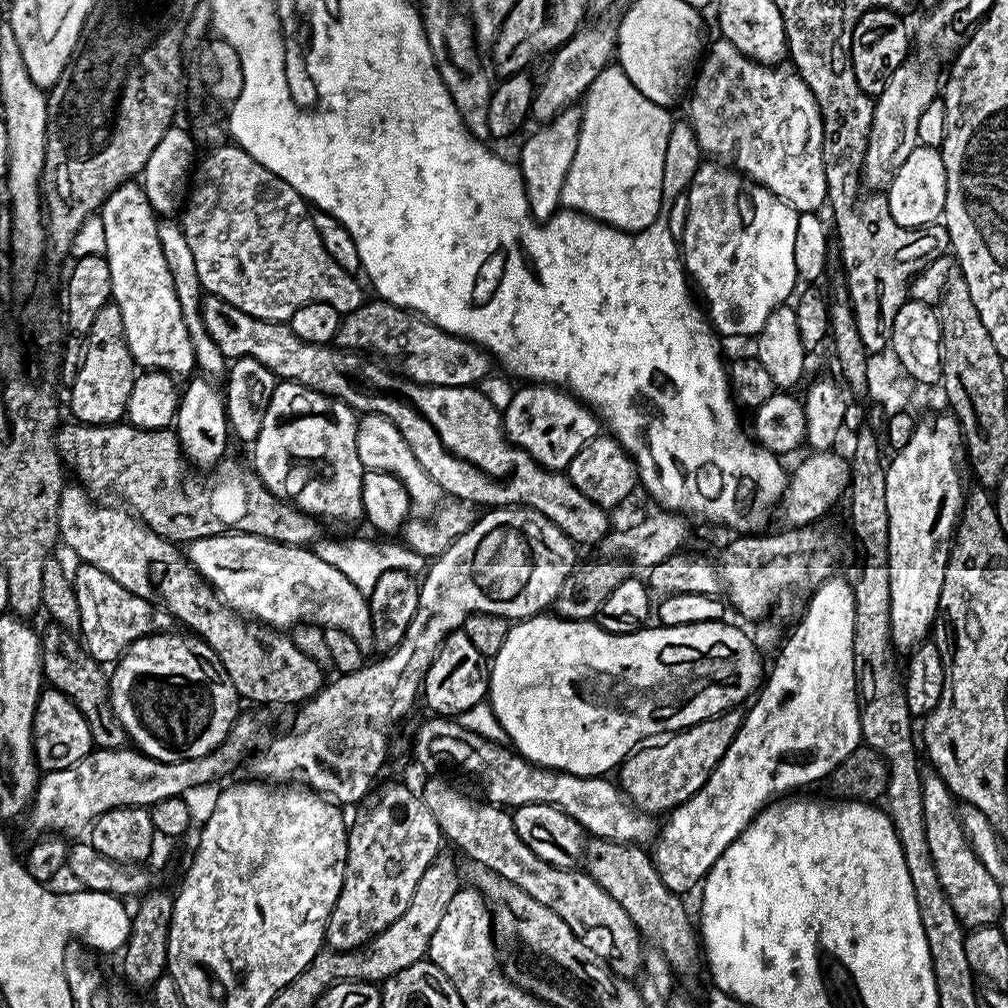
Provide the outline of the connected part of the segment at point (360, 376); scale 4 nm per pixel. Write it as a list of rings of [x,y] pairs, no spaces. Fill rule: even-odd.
[[[205,295],[200,306],[200,313],[210,338],[214,338],[218,350],[222,350],[222,354],[229,361],[254,358],[262,362],[262,366],[266,366],[281,381],[293,380],[295,384],[301,384],[310,390],[318,390],[327,396],[334,396],[344,404],[349,404],[357,413],[373,412],[376,416],[385,416],[383,419],[389,424],[398,426],[398,430],[404,433],[406,442],[413,446],[419,446],[423,440],[436,440],[437,446],[442,451],[449,452],[454,459],[461,460],[466,467],[472,468],[472,480],[476,483],[452,484],[449,488],[447,485],[446,492],[449,497],[465,501],[473,506],[488,504],[484,506],[489,509],[518,507],[538,510],[538,514],[550,518],[550,522],[554,522],[554,526],[561,528],[577,546],[599,545],[600,541],[608,535],[609,513],[594,502],[590,502],[590,498],[586,498],[586,494],[582,494],[578,486],[570,483],[563,471],[543,468],[541,464],[534,462],[534,458],[530,458],[530,454],[526,454],[521,448],[511,444],[504,434],[502,412],[490,404],[480,392],[479,387],[451,388],[450,386],[419,384],[359,352],[350,352],[339,346],[302,342],[302,338],[298,338],[298,334],[294,334],[294,330],[290,330],[287,323],[254,318],[246,314],[246,310],[238,310],[238,306],[230,306],[230,302],[217,296]]]

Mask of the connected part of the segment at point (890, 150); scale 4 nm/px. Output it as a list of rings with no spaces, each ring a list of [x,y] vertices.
[[[905,62],[890,74],[890,82],[882,90],[880,96],[875,97],[872,105],[872,125],[868,135],[868,145],[864,151],[864,167],[862,169],[862,180],[869,189],[884,190],[887,189],[889,182],[892,181],[892,175],[910,158],[910,154],[920,144],[918,136],[918,122],[921,121],[921,115],[925,113],[926,106],[938,98],[938,80],[932,72],[927,72],[924,68],[915,68],[912,62]]]

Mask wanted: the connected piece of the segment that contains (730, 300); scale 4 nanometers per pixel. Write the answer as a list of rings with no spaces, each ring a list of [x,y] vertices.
[[[724,162],[701,163],[686,191],[687,200],[688,213],[684,216],[684,236],[682,232],[684,270],[688,273],[695,291],[704,295],[702,304],[707,317],[721,337],[756,338],[766,326],[766,318],[770,318],[776,308],[787,305],[797,291],[794,238],[798,227],[798,213],[770,190],[761,184],[752,183]]]

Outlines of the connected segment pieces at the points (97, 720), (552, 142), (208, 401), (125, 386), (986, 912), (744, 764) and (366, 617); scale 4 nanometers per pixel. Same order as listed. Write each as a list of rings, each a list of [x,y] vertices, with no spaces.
[[[48,626],[48,629],[42,632],[42,667],[45,681],[62,694],[66,694],[66,698],[70,698],[70,702],[74,702],[74,706],[82,710],[96,748],[114,750],[129,747],[129,738],[124,732],[124,727],[116,722],[116,715],[112,709],[109,673],[93,656],[83,650],[78,651],[75,635],[66,634],[59,626]]]
[[[571,106],[562,110],[553,120],[541,123],[537,128],[540,129],[530,133],[520,148],[518,167],[524,179],[532,217],[543,222],[561,207],[562,185],[566,182],[566,174],[570,174],[570,162],[574,162],[574,150],[578,148],[580,108]]]
[[[196,374],[188,382],[189,384],[186,386],[184,384],[179,393],[174,431],[189,465],[200,470],[207,470],[216,467],[218,461],[225,459],[227,452],[224,451],[228,448],[228,440],[230,441],[228,411],[224,405],[221,385],[216,385],[219,383],[215,379]]]
[[[114,302],[102,306],[94,322],[90,322],[90,330],[83,341],[84,361],[79,361],[76,377],[70,386],[72,392],[68,396],[68,408],[72,411],[71,419],[82,424],[118,424],[125,419],[127,402],[138,375],[136,359],[130,354],[130,346],[126,342],[126,330],[122,326],[122,310]]]
[[[928,770],[921,778],[922,811],[925,819],[926,840],[929,843],[930,856],[938,874],[942,890],[948,895],[954,913],[965,929],[981,928],[987,924],[996,924],[1001,919],[1005,893],[998,886],[990,870],[982,866],[978,854],[970,846],[960,821],[958,801],[952,791],[942,782],[935,770]]]
[[[832,575],[807,597],[808,609],[804,617],[797,622],[796,629],[789,636],[787,633],[782,647],[775,653],[776,661],[772,668],[770,664],[766,683],[747,705],[744,721],[734,742],[730,742],[730,750],[722,754],[718,766],[714,766],[702,790],[667,813],[665,820],[668,821],[665,824],[663,821],[650,855],[658,870],[658,878],[662,878],[664,885],[672,892],[685,894],[691,888],[699,889],[726,846],[730,846],[730,842],[734,842],[742,830],[746,830],[748,823],[760,811],[773,803],[777,794],[792,794],[795,788],[804,788],[815,780],[823,781],[862,744],[854,662],[854,594],[852,584],[840,576]]]
[[[245,532],[207,536],[193,540],[186,548],[186,559],[209,588],[220,597],[223,603],[233,608],[245,618],[251,618],[273,630],[291,630],[297,624],[319,624],[321,628],[346,630],[365,654],[373,651],[374,630],[370,618],[370,606],[365,593],[360,592],[342,570],[322,562],[322,558],[311,547],[298,544],[279,544],[277,540],[267,540],[265,536],[251,536]]]

